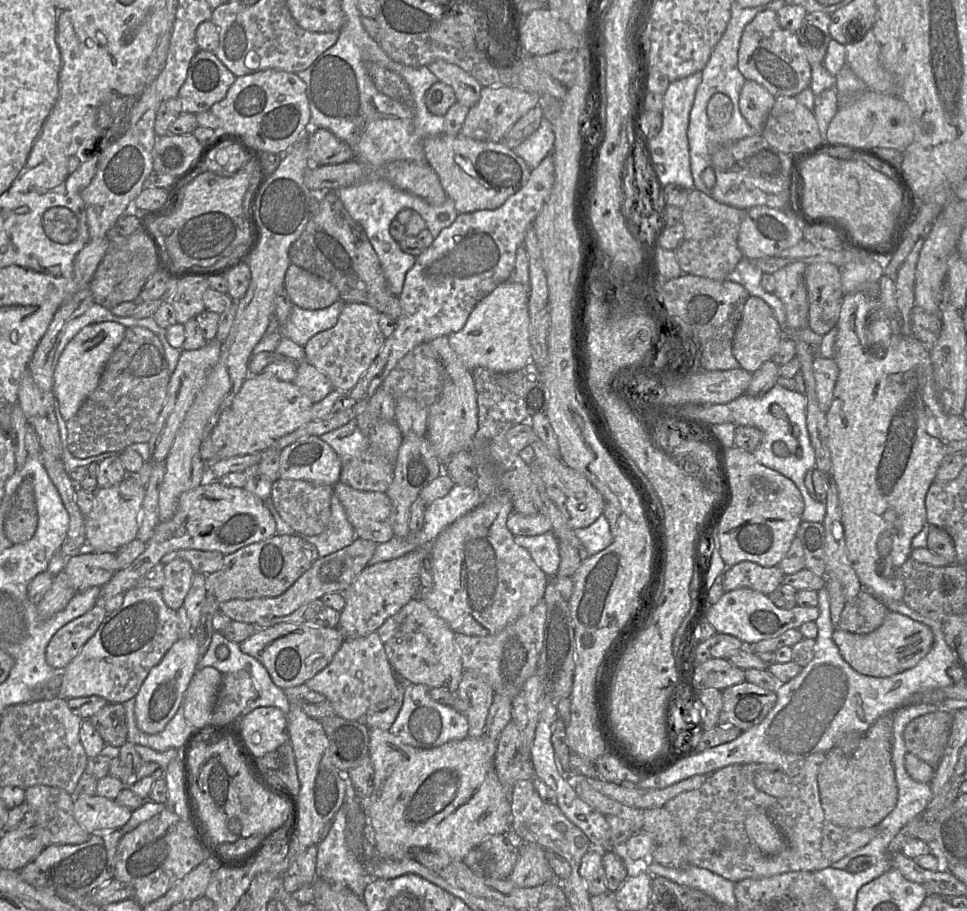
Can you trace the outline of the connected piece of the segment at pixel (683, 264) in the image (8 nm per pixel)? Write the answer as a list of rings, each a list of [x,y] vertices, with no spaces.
[[[690,190],[687,202],[682,208],[682,223],[685,227],[684,238],[674,250],[682,273],[724,281],[743,258],[738,247],[738,233],[746,211],[719,203],[699,190]]]

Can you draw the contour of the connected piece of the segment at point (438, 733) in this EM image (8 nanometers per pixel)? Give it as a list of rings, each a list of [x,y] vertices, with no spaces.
[[[404,683],[403,704],[390,731],[411,746],[433,748],[468,737],[469,722],[465,715],[453,707],[433,700],[428,687],[422,684]]]

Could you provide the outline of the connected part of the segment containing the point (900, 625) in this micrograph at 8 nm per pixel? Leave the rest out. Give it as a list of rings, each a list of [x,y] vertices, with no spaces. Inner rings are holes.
[[[889,612],[883,623],[869,634],[850,633],[836,628],[832,635],[843,659],[858,673],[872,677],[889,677],[913,668],[931,650],[932,630],[898,612]]]

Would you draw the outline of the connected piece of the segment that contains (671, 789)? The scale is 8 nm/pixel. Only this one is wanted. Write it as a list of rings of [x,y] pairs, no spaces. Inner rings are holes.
[[[694,775],[661,789],[630,788],[611,783],[600,777],[589,778],[590,785],[600,793],[624,805],[646,810],[661,808],[677,795],[700,787],[710,775]]]

